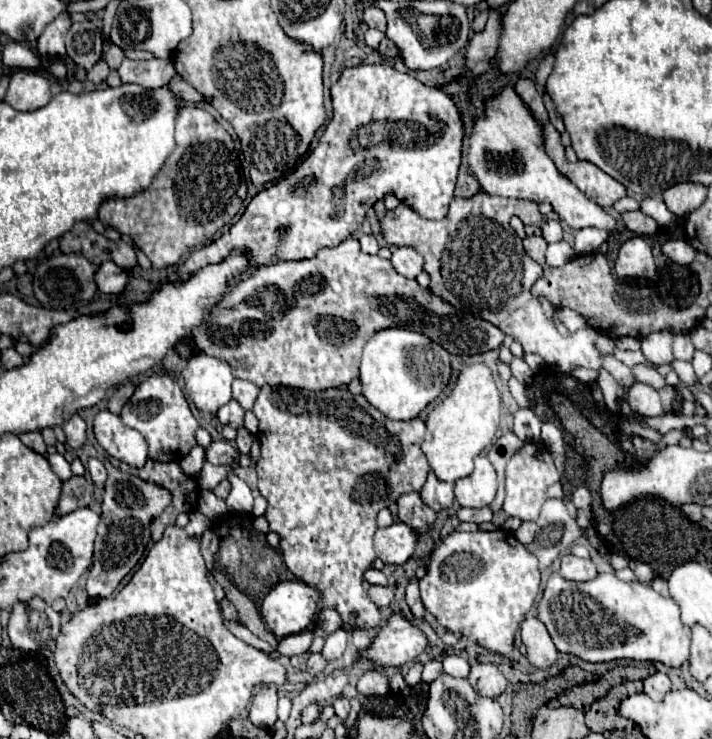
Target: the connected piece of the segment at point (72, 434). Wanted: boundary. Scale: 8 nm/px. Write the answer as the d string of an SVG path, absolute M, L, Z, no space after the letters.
M78 414L70 416L70 420L62 428L64 428L64 434L66 434L68 446L72 446L74 450L80 448L86 442L86 422Z

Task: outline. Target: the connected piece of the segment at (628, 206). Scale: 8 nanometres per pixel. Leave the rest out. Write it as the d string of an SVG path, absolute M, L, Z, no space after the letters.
M624 196L624 198L620 198L614 206L612 206L618 214L624 214L624 212L632 212L632 210L638 210L640 208L640 204L634 200L634 198L630 198L630 196Z

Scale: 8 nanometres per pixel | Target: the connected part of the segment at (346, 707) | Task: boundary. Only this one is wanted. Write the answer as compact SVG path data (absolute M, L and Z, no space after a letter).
M336 698L334 700L334 710L336 710L336 716L342 720L342 722L346 722L348 720L348 714L350 714L350 700L346 700L346 698Z

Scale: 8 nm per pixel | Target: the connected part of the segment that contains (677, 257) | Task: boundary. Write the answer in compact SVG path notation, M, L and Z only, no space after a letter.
M668 240L662 244L662 254L666 254L678 266L686 266L694 260L696 250L684 240Z

